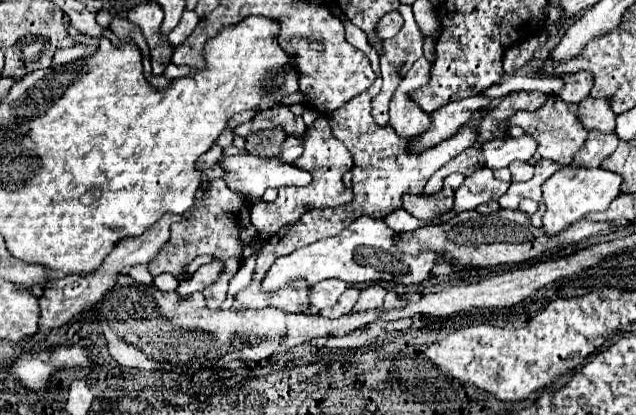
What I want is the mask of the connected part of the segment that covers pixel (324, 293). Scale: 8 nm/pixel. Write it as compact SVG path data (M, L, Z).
M335 278L333 280L321 280L309 292L311 305L319 310L332 307L347 286L349 286L347 282L341 282L341 280L335 280Z

